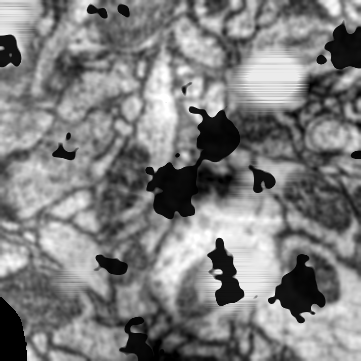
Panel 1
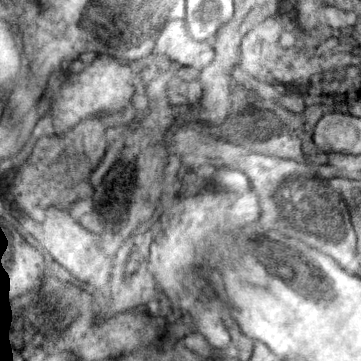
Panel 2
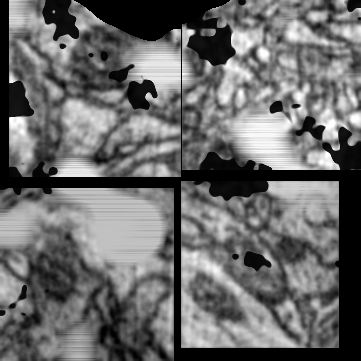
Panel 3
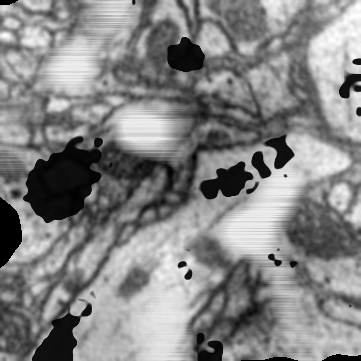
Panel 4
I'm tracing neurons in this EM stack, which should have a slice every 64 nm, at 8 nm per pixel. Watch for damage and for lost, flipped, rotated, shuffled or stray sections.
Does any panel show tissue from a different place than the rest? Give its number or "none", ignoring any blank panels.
none

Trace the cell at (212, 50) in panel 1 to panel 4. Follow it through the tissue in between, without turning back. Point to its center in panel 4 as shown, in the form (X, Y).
(212, 43)

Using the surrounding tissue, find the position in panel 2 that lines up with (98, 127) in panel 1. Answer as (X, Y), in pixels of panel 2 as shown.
(88, 139)

